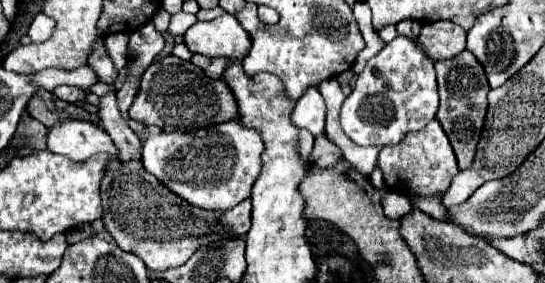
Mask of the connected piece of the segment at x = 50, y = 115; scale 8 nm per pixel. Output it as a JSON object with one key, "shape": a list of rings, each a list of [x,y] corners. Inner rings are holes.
{"shape":[[[38,90],[30,98],[30,102],[26,106],[26,112],[32,118],[36,118],[38,122],[42,122],[46,128],[54,126],[58,120],[64,120],[64,118],[82,118],[82,108],[80,106],[64,102],[48,90]]]}

